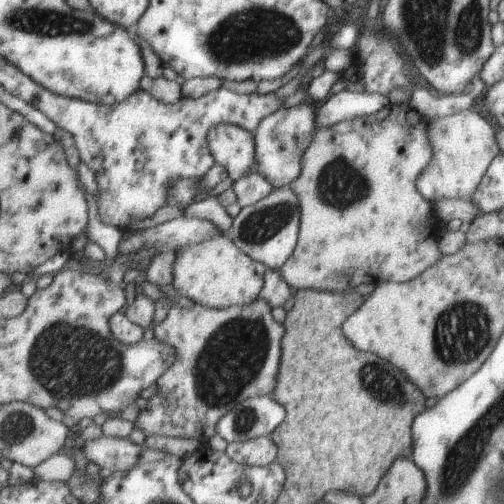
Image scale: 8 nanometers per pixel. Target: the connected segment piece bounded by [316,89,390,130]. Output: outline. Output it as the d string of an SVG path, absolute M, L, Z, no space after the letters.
M344 89L329 95L323 103L316 105L316 130L348 119L376 114L388 104L388 97L382 94L366 94Z

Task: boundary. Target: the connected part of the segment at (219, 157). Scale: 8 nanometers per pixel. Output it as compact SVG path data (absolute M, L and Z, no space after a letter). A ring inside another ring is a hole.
M234 124L214 126L206 136L214 162L224 166L231 181L246 176L255 163L254 135Z

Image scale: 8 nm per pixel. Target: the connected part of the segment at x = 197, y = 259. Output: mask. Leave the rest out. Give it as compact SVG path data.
M216 235L199 243L184 245L177 251L172 272L172 285L179 297L186 297L196 304L211 309L228 309L235 306L246 306L260 296L262 287L267 283L266 266L248 258L240 247L229 237Z

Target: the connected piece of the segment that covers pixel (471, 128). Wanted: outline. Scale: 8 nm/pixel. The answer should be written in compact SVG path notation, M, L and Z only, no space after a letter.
M477 107L445 117L428 119L426 130L434 154L428 166L416 178L418 192L431 203L446 199L468 199L474 196L474 190L478 188L484 172L499 153L500 148L496 142L497 127L497 124L488 120Z

